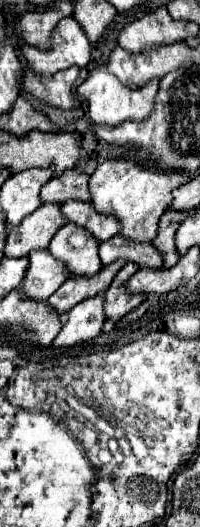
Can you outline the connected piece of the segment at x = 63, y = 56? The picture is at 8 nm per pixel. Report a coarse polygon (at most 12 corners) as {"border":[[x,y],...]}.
{"border":[[63,18],[53,48],[23,44],[29,68],[55,74],[87,66],[91,44],[73,18]]}

